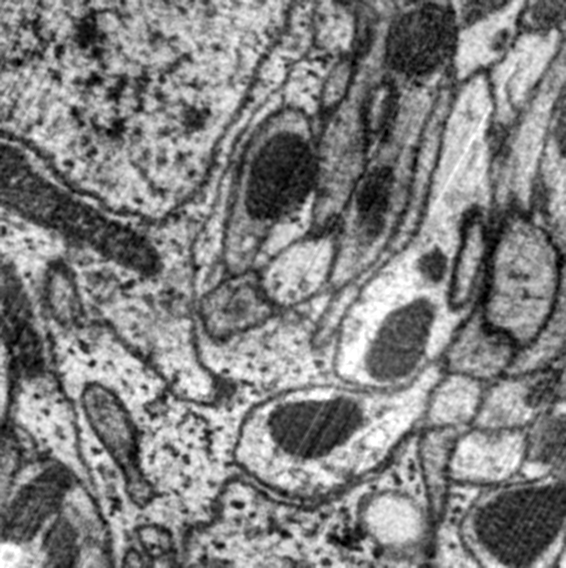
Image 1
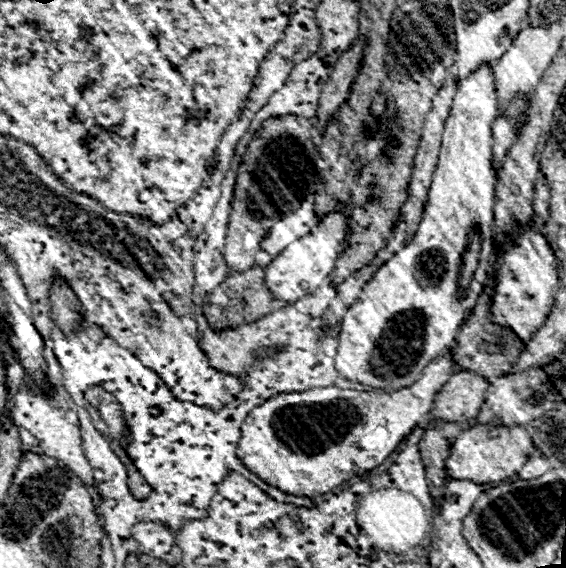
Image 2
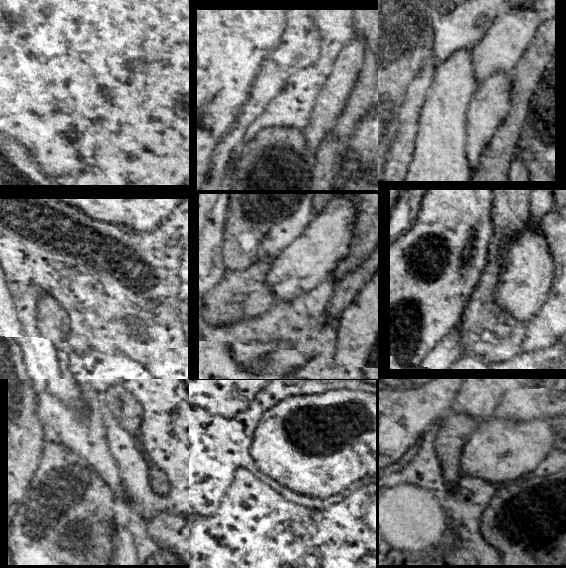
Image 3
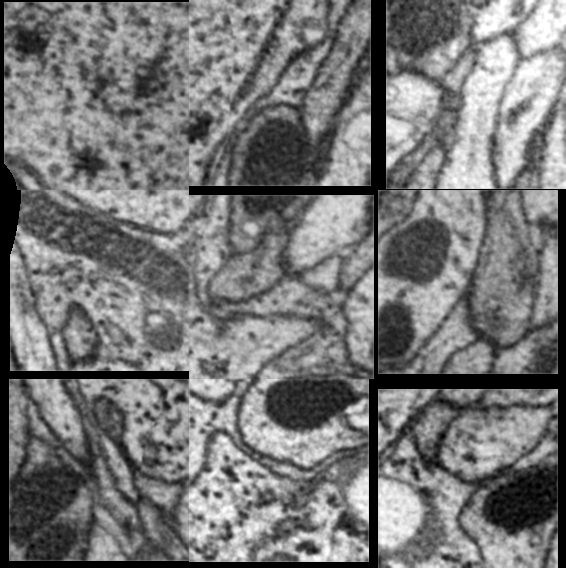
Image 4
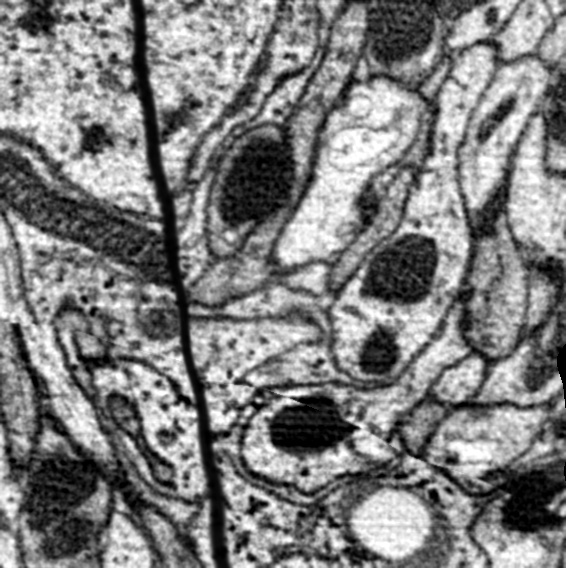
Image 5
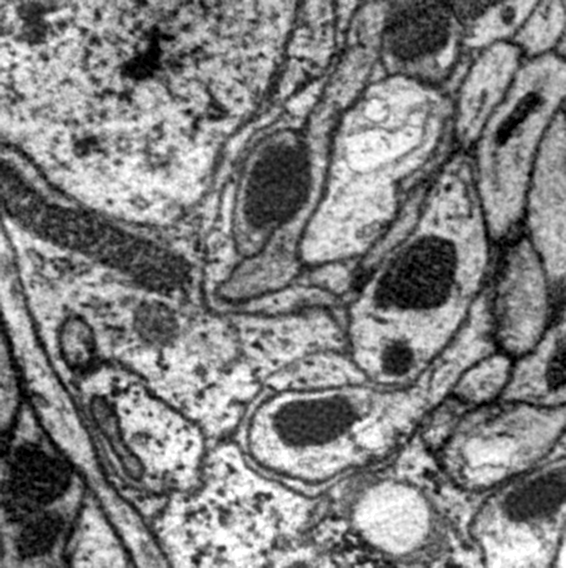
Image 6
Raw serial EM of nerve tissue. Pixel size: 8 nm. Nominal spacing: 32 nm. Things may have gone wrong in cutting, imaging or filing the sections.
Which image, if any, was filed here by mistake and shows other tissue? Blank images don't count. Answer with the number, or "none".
none

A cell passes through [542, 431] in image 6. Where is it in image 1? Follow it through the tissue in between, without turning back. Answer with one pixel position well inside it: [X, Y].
[483, 458]

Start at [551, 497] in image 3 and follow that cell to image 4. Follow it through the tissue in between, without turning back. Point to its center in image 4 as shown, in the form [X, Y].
[512, 519]

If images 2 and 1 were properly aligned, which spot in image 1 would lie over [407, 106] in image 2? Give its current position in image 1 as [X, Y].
[407, 106]

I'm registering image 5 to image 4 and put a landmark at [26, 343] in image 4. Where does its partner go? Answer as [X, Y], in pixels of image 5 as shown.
[35, 339]

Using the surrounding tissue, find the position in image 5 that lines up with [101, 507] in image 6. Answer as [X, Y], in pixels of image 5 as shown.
[129, 508]

